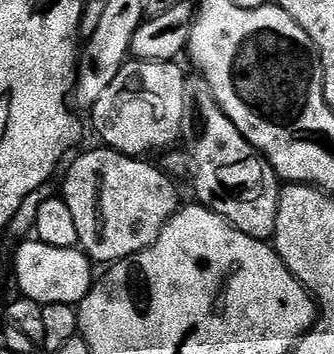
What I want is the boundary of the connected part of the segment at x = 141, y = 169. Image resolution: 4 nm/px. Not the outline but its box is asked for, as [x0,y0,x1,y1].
[62,150,178,265]

